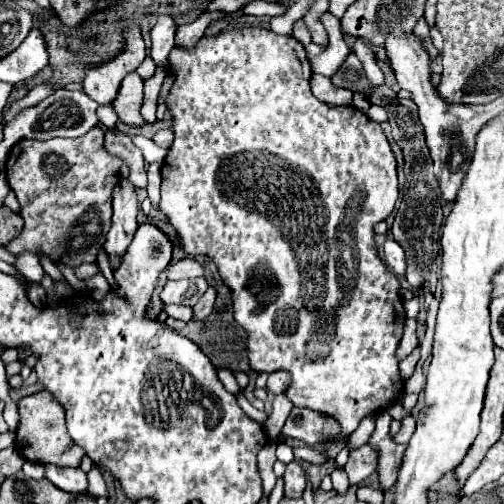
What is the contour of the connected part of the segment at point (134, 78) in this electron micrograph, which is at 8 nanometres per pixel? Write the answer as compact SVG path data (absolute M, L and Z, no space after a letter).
M137 73L127 75L117 99L113 101L113 109L123 123L131 127L141 127L145 125L145 119L141 117L141 103L143 103L143 81Z

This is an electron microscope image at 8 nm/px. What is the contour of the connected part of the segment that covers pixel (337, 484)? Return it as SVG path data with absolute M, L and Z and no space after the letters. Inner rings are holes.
M343 469L333 471L333 473L331 473L331 479L333 479L333 489L335 489L335 493L345 495L347 489L349 489L349 479L347 479L345 471L343 471Z

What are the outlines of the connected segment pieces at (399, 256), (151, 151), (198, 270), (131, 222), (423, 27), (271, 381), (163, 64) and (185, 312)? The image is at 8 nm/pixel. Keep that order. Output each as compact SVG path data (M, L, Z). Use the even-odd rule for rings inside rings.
M387 239L387 241L383 243L383 251L385 251L385 261L387 261L387 265L393 269L393 273L395 273L397 277L401 277L401 275L405 273L405 251L401 249L401 245Z
M135 137L135 139L133 139L133 143L135 143L137 147L141 147L143 157L145 157L145 161L147 161L147 163L151 163L151 161L163 161L163 159L165 159L165 155L167 155L167 151L165 151L165 149L161 149L161 147L157 147L151 139Z
M189 257L169 265L169 269L167 269L167 279L171 279L171 281L185 279L185 277L193 279L193 277L201 277L201 275L203 275L203 267L195 259L189 259Z
M123 177L113 193L113 227L105 241L105 251L109 255L109 267L115 271L121 265L121 259L133 241L133 235L139 227L137 223L137 195L135 187Z
M423 16L417 22L413 33L422 41L424 48L427 50L431 58L434 59L435 57L437 57L438 51L432 43L429 35L429 30L430 28L427 25L426 20Z
M275 371L275 373L269 375L265 389L267 389L269 393L273 393L273 395L279 395L279 393L285 391L287 383L289 383L289 373L287 373L287 371Z
M161 15L157 19L157 31L151 31L151 59L163 71L169 69L169 53L175 47L175 21L169 15Z
M163 305L163 311L173 317L173 319L181 319L185 323L189 323L193 319L193 309L191 307L183 307L183 305Z

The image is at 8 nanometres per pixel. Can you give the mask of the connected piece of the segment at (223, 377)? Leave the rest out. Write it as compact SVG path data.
M218 369L217 374L229 393L232 393L233 395L235 395L235 393L241 393L241 387L237 384L234 374L231 371L228 369Z

